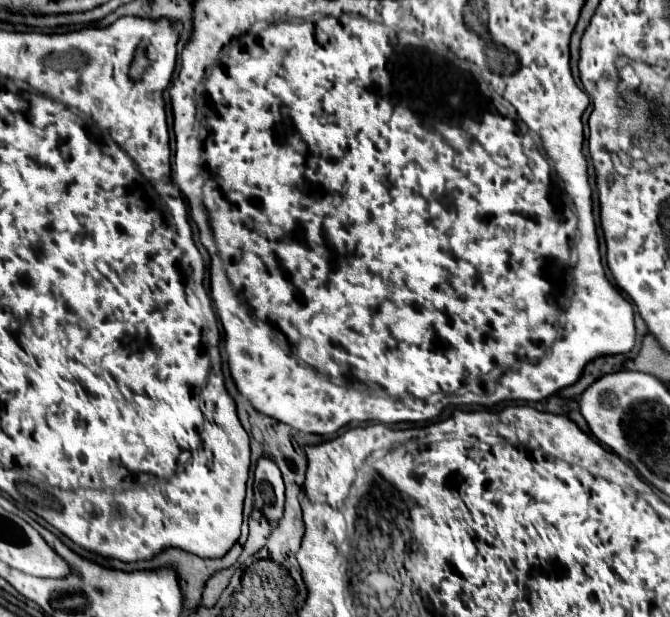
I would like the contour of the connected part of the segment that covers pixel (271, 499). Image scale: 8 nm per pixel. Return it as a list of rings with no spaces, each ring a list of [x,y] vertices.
[[[262,457],[256,465],[256,473],[254,473],[254,503],[256,507],[268,517],[268,521],[278,521],[282,517],[282,509],[284,509],[284,481],[282,481],[282,473],[276,465],[274,459],[270,457]]]

